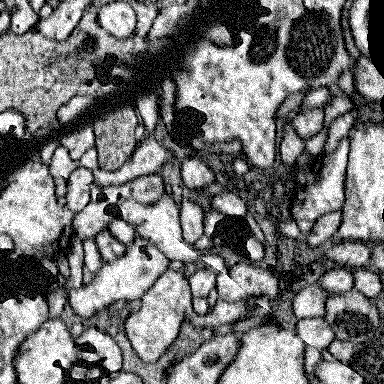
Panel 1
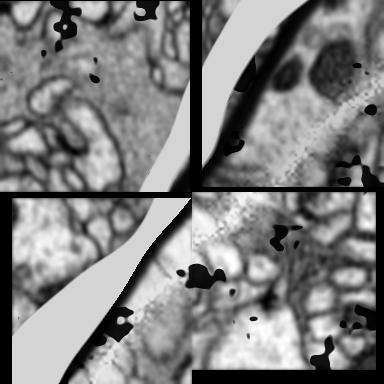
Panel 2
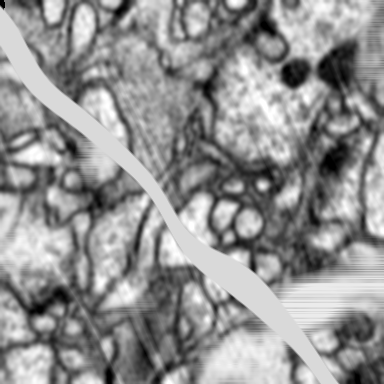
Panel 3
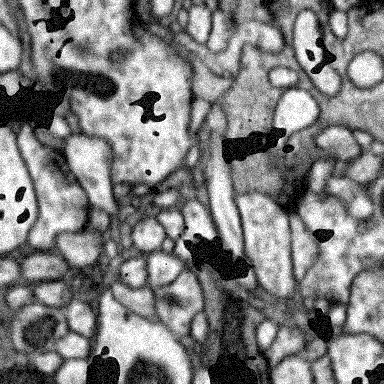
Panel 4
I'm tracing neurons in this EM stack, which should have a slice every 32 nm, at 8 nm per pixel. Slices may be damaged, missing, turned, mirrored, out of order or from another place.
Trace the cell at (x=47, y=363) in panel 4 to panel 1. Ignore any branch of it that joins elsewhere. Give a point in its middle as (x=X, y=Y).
(x=343, y=350)

